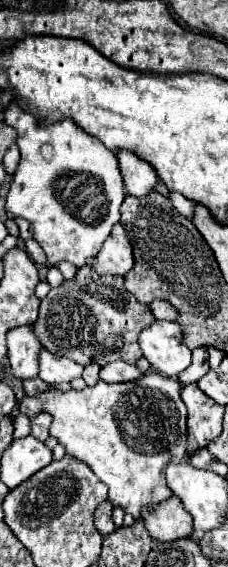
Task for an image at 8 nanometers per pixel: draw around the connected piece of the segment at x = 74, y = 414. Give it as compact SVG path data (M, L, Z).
M144 373L130 383L104 383L98 381L94 387L84 387L80 391L46 391L36 397L24 397L20 403L20 413L28 417L46 411L52 415L50 435L64 445L66 455L86 463L94 475L106 483L108 499L114 507L122 507L135 520L140 518L140 509L156 505L172 495L166 485L164 469L168 463L180 463L186 457L186 407L180 397L182 385L178 379L164 377L160 373Z

